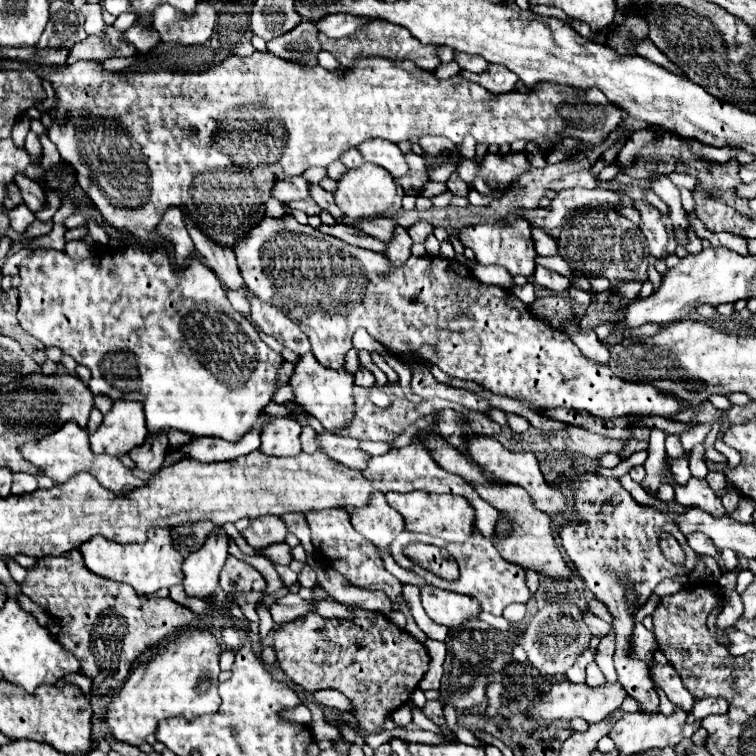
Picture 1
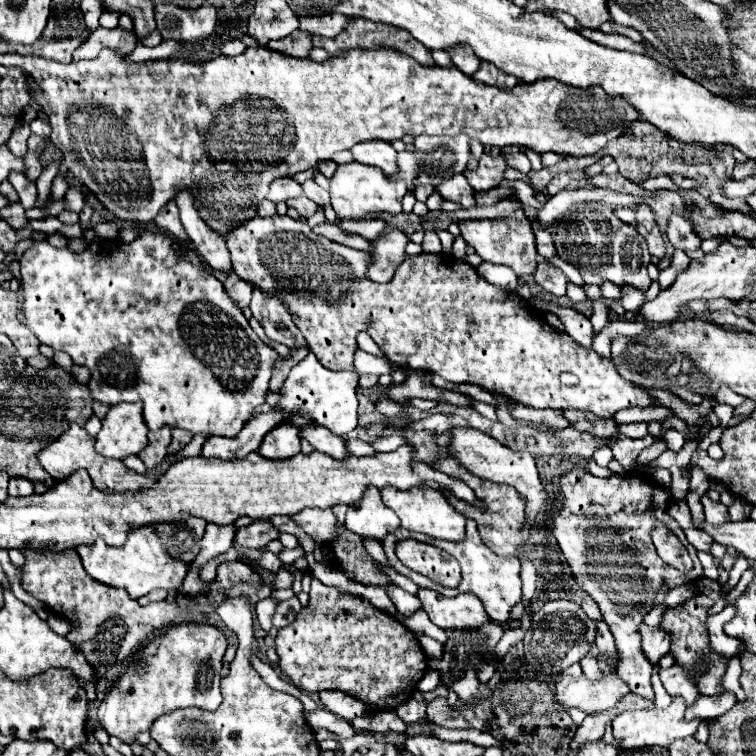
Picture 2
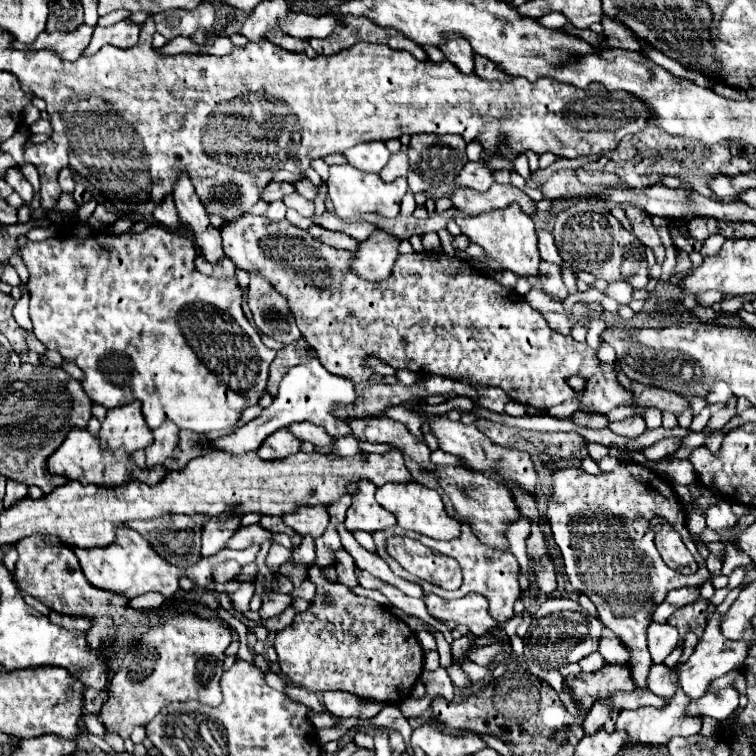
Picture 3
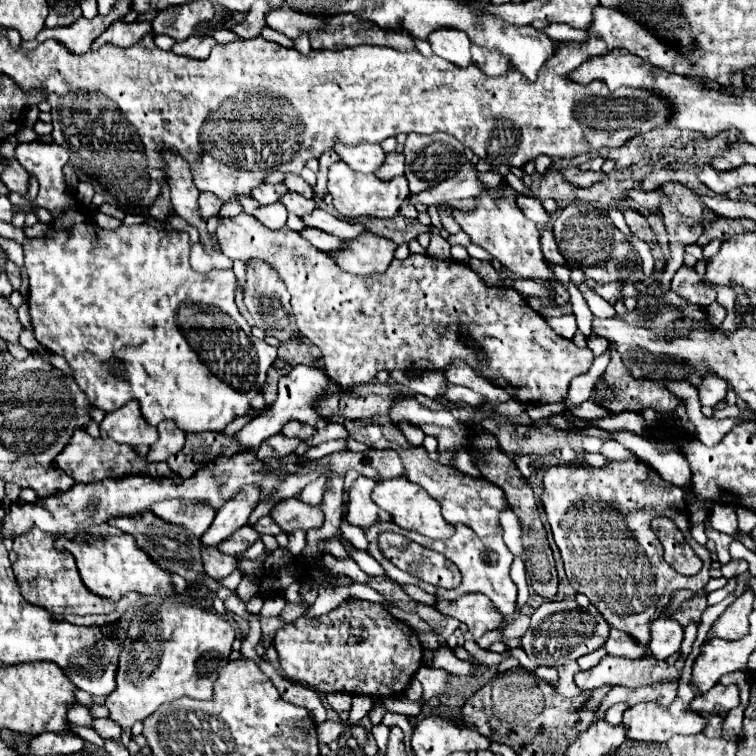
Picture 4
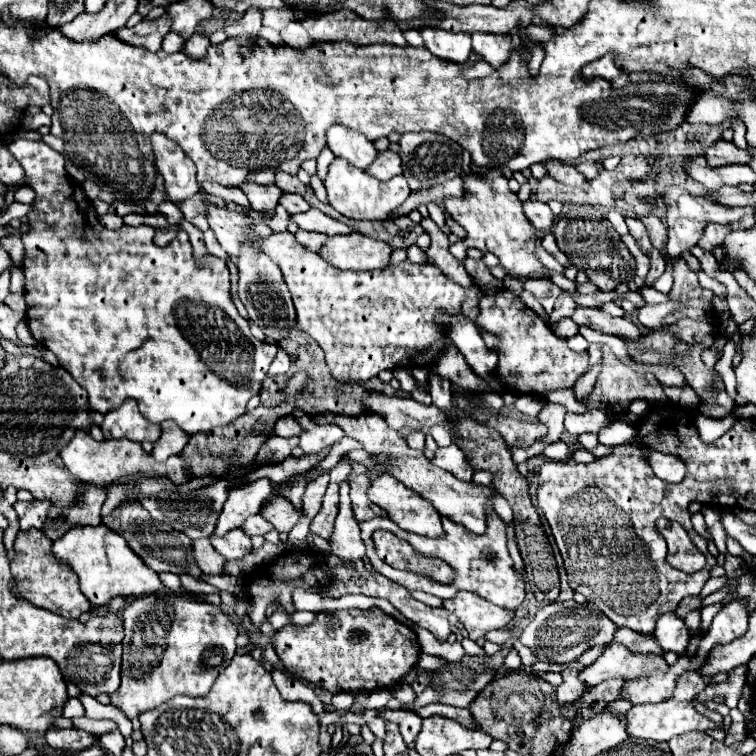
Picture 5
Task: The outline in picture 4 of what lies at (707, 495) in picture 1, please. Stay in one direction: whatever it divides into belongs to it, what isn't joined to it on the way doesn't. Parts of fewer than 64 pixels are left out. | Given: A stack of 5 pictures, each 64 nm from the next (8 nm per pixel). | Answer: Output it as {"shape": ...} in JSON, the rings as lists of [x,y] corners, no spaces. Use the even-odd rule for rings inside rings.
{"shape":[[[716,502],[712,506],[712,514],[708,518],[710,526],[718,532],[724,532],[724,534],[736,534],[738,532],[738,524],[736,524],[736,512],[730,504],[722,504],[722,502]]]}

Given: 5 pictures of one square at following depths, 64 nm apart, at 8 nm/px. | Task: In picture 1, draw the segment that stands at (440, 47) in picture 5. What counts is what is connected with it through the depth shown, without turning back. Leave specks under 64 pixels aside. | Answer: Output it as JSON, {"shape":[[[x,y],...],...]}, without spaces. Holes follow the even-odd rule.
{"shape":[[[456,52],[456,58],[454,58],[462,70],[468,70],[468,72],[476,72],[476,74],[482,74],[488,70],[488,62],[482,58],[482,56],[476,56],[476,54],[466,54],[466,52]]]}

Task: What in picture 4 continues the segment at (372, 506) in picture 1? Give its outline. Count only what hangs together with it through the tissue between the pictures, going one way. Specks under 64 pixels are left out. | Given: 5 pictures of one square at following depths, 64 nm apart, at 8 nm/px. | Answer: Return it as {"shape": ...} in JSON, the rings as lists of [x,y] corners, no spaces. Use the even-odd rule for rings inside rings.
{"shape":[[[358,476],[356,482],[350,488],[350,504],[348,504],[348,524],[368,528],[376,522],[392,522],[392,516],[378,508],[372,500],[372,488],[376,486],[376,480]]]}

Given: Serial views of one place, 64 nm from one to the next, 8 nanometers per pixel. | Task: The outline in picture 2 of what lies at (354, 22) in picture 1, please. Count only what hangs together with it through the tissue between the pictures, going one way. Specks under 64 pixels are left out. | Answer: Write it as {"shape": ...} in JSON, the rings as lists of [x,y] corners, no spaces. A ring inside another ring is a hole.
{"shape":[[[324,14],[324,16],[302,16],[300,18],[300,30],[308,30],[314,36],[328,36],[334,38],[336,34],[340,34],[348,24],[346,16],[340,14]]]}

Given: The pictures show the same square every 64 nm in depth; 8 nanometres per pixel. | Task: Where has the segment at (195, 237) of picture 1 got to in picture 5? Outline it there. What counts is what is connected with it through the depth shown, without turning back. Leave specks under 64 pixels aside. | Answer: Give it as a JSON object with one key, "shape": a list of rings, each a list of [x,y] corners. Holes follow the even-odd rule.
{"shape":[[[160,132],[152,134],[152,146],[156,154],[156,166],[164,178],[164,186],[170,200],[174,204],[180,204],[186,198],[194,196],[200,190],[196,182],[194,162],[182,152],[178,144],[168,140]]]}

